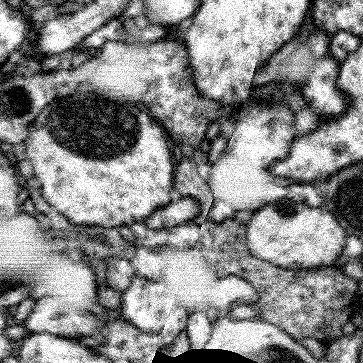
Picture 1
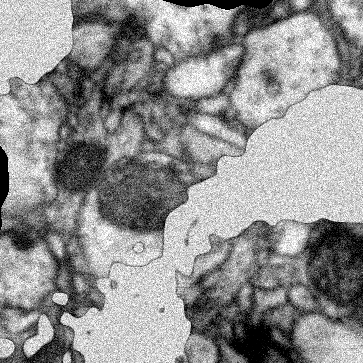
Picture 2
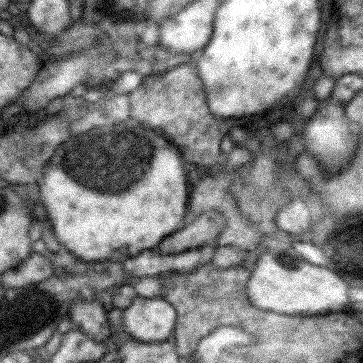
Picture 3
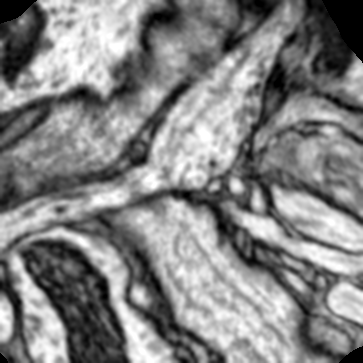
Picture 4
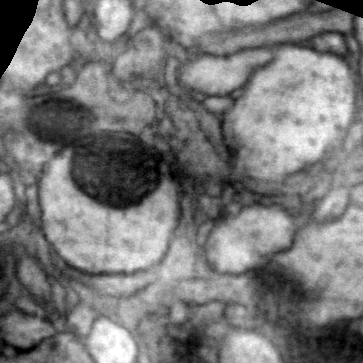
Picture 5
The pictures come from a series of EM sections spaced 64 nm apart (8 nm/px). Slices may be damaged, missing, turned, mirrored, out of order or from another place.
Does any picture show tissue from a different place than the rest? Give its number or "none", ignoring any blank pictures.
4

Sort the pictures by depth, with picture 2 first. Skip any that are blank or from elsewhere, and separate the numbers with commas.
2, 5, 1, 3

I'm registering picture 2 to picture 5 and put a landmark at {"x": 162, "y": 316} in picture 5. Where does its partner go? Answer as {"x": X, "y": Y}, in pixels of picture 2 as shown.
{"x": 231, "y": 306}

